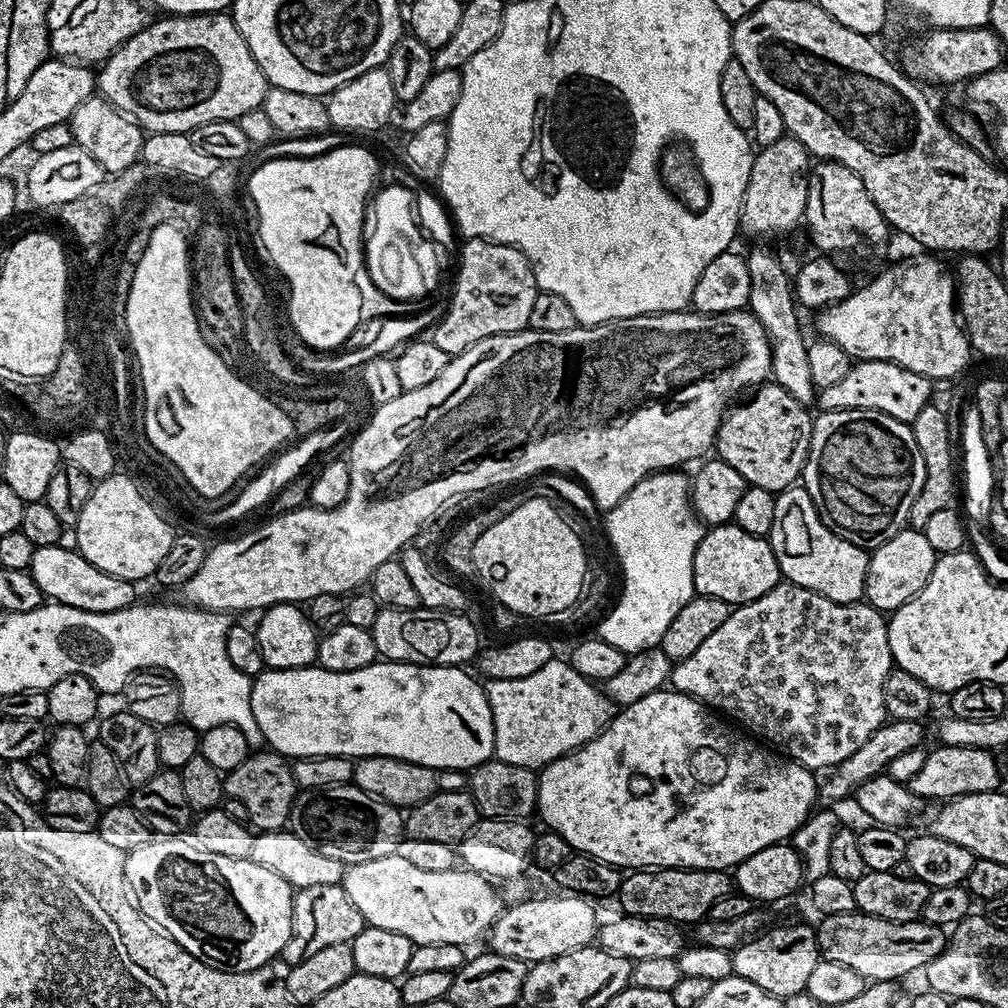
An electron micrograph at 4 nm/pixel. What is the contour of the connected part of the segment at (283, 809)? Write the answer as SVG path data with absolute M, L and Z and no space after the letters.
M271 750L253 751L234 770L224 776L224 794L227 799L242 802L250 813L250 824L260 832L279 832L288 824L292 804L298 795L298 785L292 773L289 757Z

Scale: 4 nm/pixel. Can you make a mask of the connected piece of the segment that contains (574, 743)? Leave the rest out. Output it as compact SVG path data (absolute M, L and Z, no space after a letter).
M553 658L540 670L535 670L534 674L528 674L524 678L488 680L486 691L494 726L495 759L533 770L542 769L591 742L604 731L614 712L612 700L593 681L578 674L578 670L574 670L567 659Z

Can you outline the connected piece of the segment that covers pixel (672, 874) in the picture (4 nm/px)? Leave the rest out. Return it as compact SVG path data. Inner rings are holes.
M646 868L632 870L620 881L618 901L625 916L649 916L679 922L684 926L692 926L705 919L711 913L714 902L733 891L734 880L727 871L714 868Z

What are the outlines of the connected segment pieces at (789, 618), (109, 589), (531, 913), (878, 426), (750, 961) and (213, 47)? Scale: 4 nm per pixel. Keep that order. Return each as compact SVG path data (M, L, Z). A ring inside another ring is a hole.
M781 582L774 585L766 594L762 594L762 598L733 607L728 613L726 622L722 622L722 626L718 626L718 630L714 630L714 634L710 634L710 638L706 638L706 642L702 642L702 646L698 646L694 654L690 654L690 658L679 661L671 669L670 684L675 691L685 692L686 695L699 700L701 704L707 704L709 709L725 717L733 716L728 717L733 721L741 720L742 723L749 724L757 737L763 738L769 745L779 746L791 759L804 765L805 768L831 770L846 758L850 758L850 754L854 754L854 750L858 750L858 746L862 746L862 742L866 742L866 738L870 738L870 734L874 734L886 722L884 687L886 678L892 671L894 661L888 641L888 620L885 613L879 612L867 602L839 604L809 588Z
M46 546L37 548L30 574L34 582L44 591L49 601L74 606L78 610L90 610L91 612L113 612L123 608L131 608L137 603L137 585L131 580L123 580L114 574L106 574L98 570L79 551L65 546ZM72 551L72 552L71 552Z
M575 894L544 896L541 900L524 900L501 911L500 917L492 924L491 951L518 958L525 962L549 960L562 954L570 954L579 948L587 948L597 939L598 919L591 899Z
M878 410L820 412L813 419L812 441L808 460L804 463L802 484L808 489L824 525L846 538L846 542L871 550L904 531L925 478L926 462L922 462L922 450L918 450L918 442L914 442L914 434L905 421L890 418L890 414Z
M811 923L780 924L743 941L732 952L732 970L746 982L754 982L754 986L762 986L770 995L783 998L807 989L810 974L821 959L816 929Z
M227 11L201 12L199 16L165 15L164 20L149 22L123 46L103 61L98 72L98 92L116 108L132 117L148 132L187 132L191 134L206 122L239 121L246 110L264 103L270 87L264 71L254 62L250 46Z

